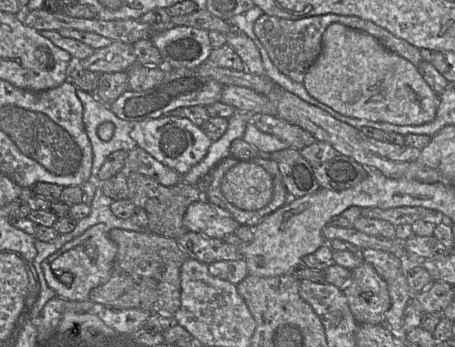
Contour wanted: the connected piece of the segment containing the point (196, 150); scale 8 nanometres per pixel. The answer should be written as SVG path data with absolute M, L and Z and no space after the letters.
M163 116L136 122L130 131L130 136L136 141L137 146L182 176L205 157L212 143L201 127L188 118L177 116Z

